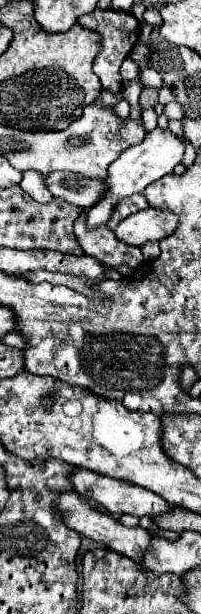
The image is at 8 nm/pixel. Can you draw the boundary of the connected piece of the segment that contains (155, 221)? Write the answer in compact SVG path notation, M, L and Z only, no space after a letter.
M147 208L131 214L115 228L115 236L131 246L143 246L149 240L161 240L177 228L179 218L167 210Z

